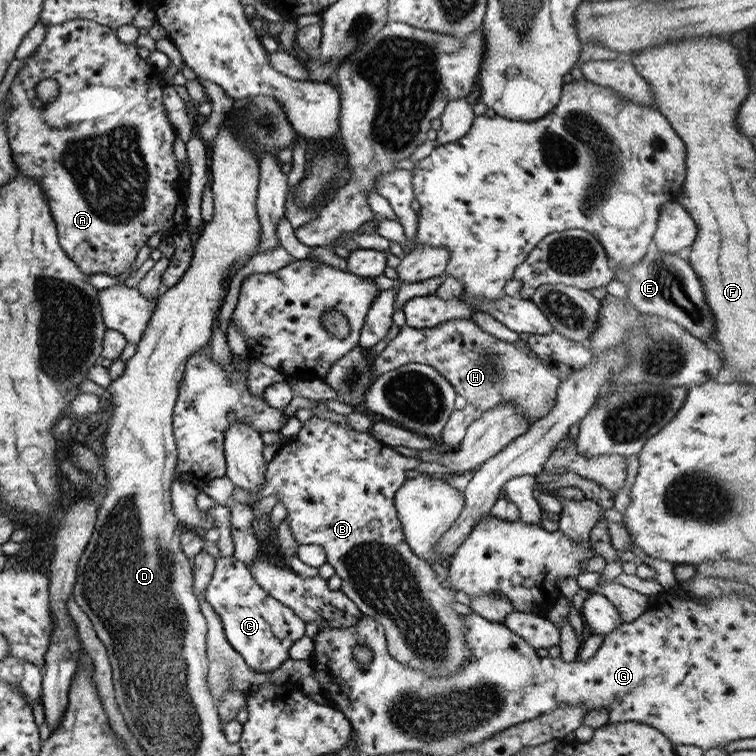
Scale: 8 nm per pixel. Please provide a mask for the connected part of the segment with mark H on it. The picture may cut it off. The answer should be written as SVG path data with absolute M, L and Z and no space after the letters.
M454 318L440 322L437 326L424 329L401 327L394 331L387 345L372 360L373 379L384 372L395 370L403 364L415 362L434 368L453 390L461 395L467 403L473 405L480 413L493 408L503 401L510 402L516 409L528 418L530 424L544 417L555 404L556 390L560 380L550 372L549 365L535 358L529 358L529 350L499 341L499 339L483 332L470 318Z

